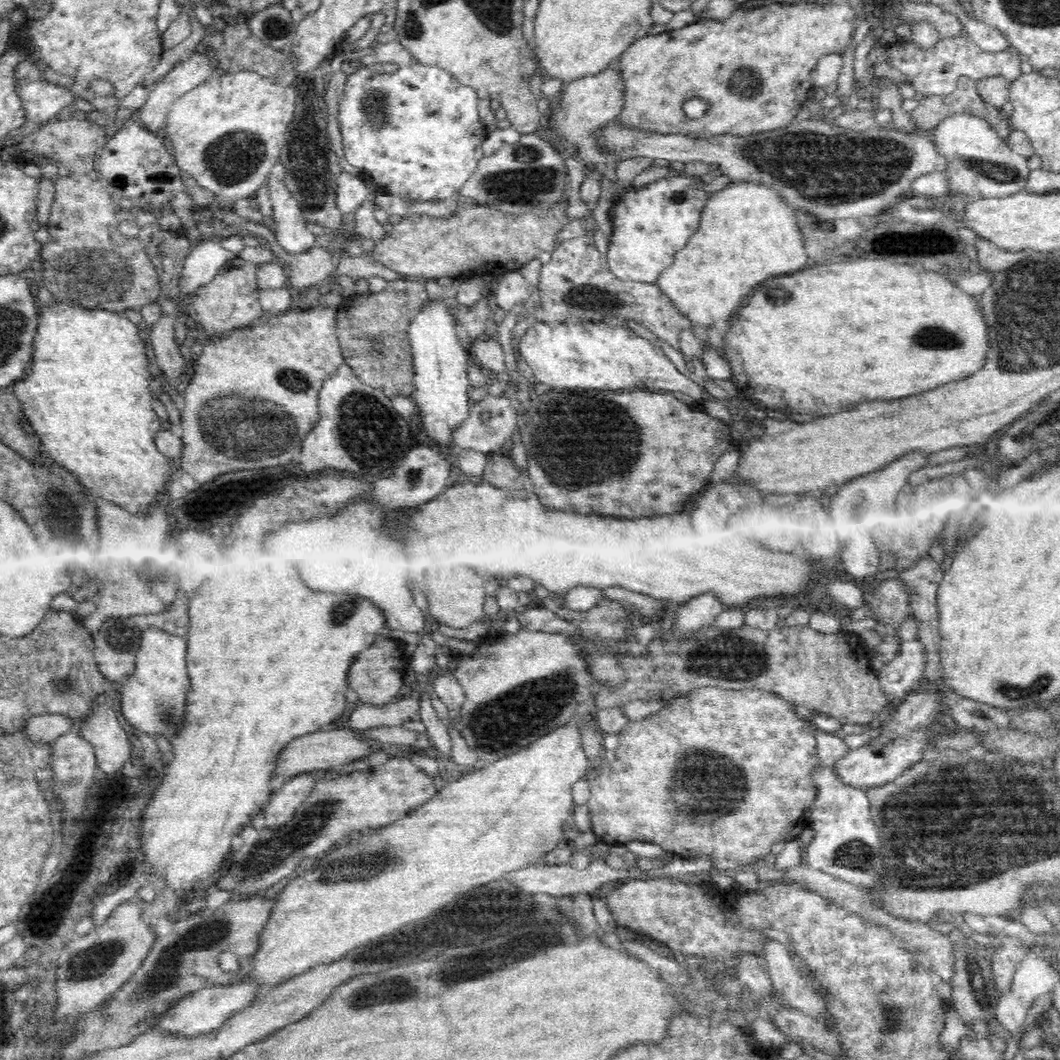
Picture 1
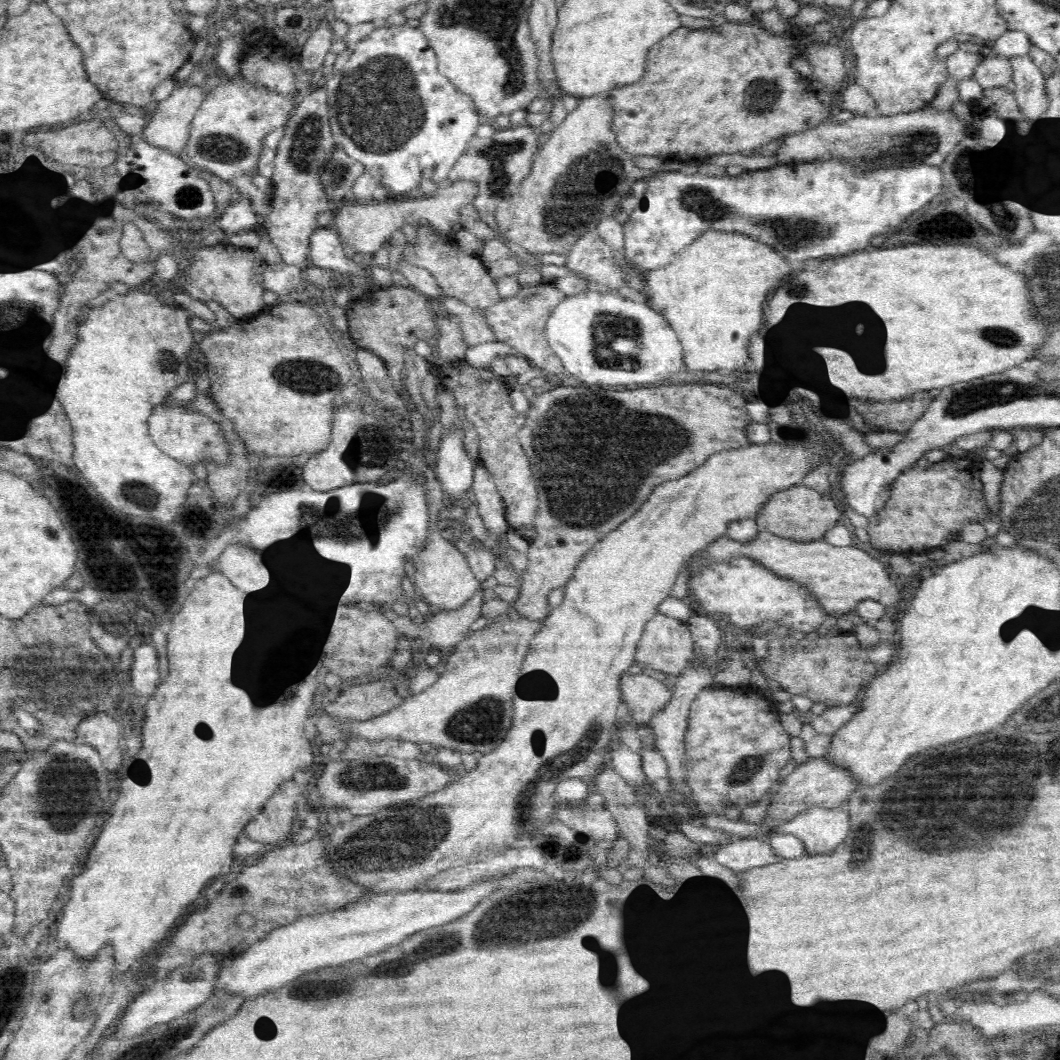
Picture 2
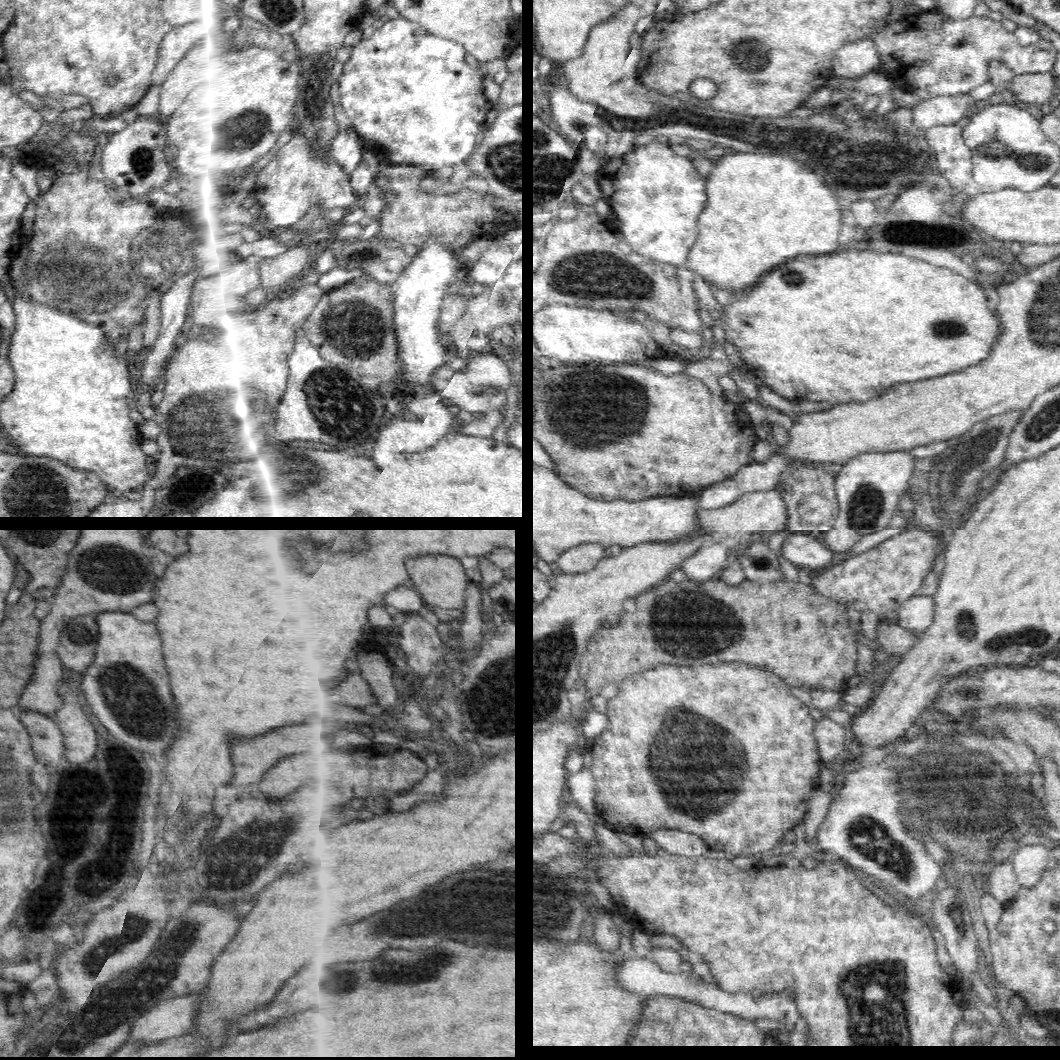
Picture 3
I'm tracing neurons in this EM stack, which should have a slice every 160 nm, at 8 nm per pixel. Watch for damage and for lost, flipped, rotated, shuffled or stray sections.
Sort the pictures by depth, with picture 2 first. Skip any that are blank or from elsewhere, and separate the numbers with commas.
2, 1, 3

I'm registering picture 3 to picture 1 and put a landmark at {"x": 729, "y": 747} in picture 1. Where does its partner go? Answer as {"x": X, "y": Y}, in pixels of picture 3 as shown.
{"x": 717, "y": 719}

